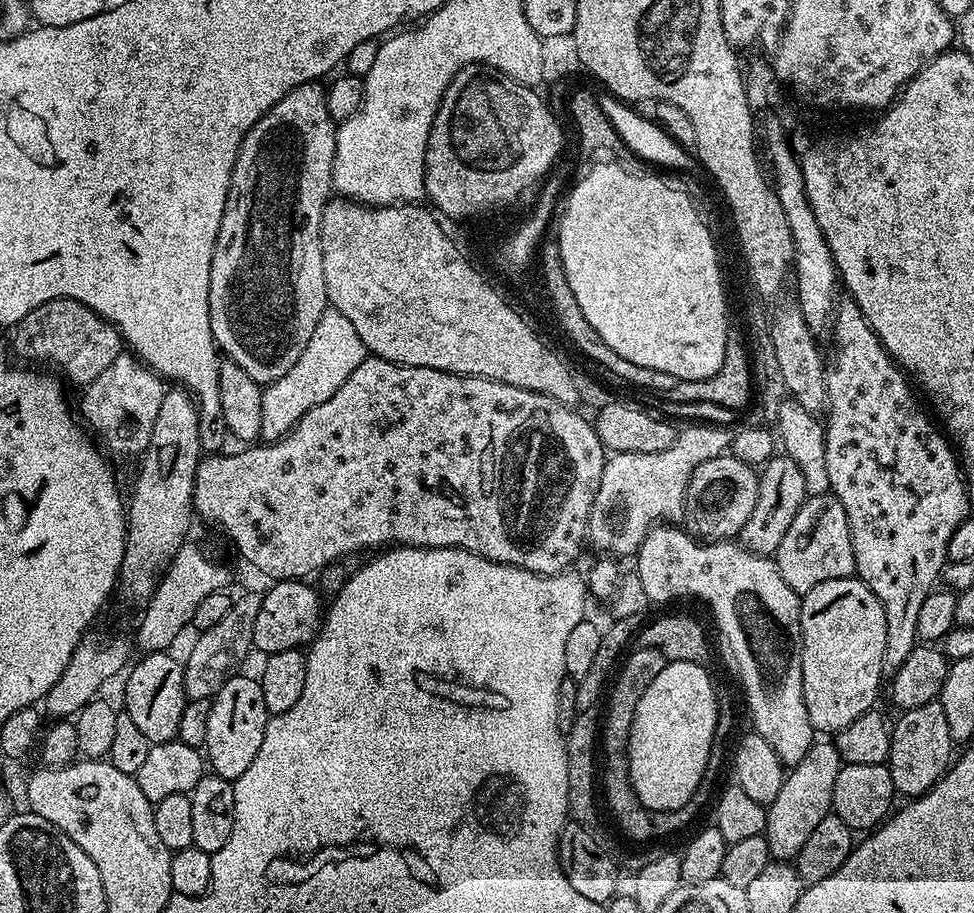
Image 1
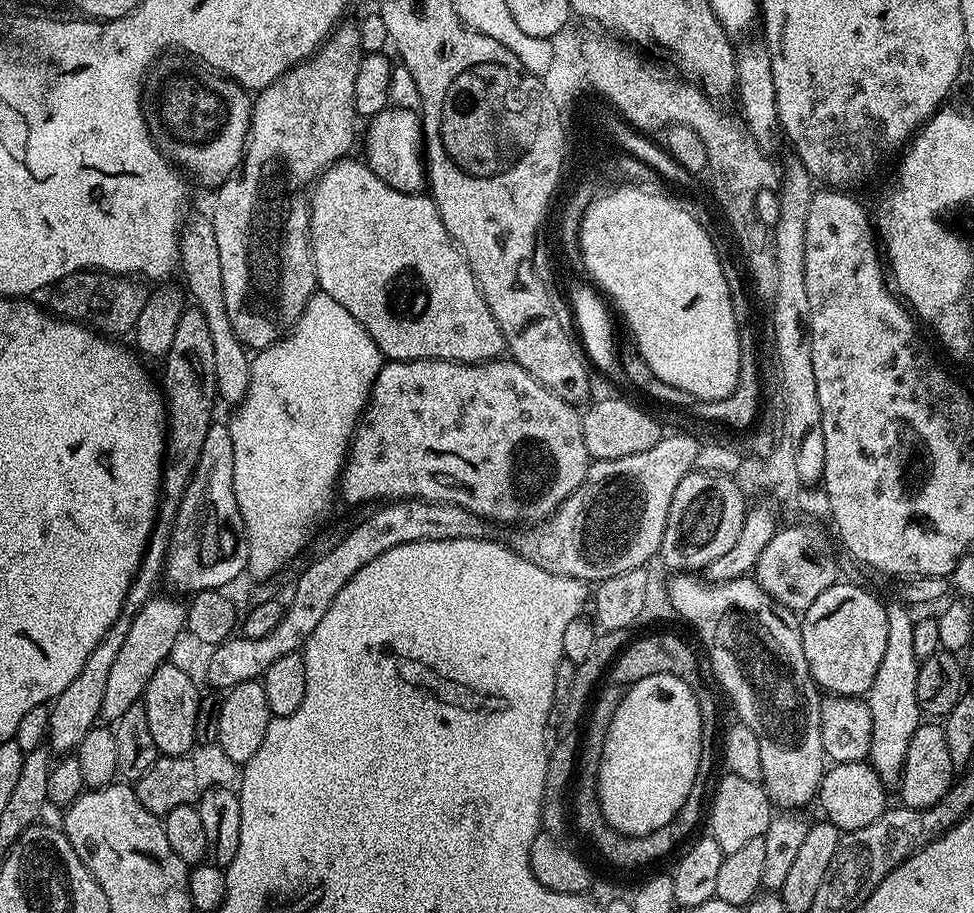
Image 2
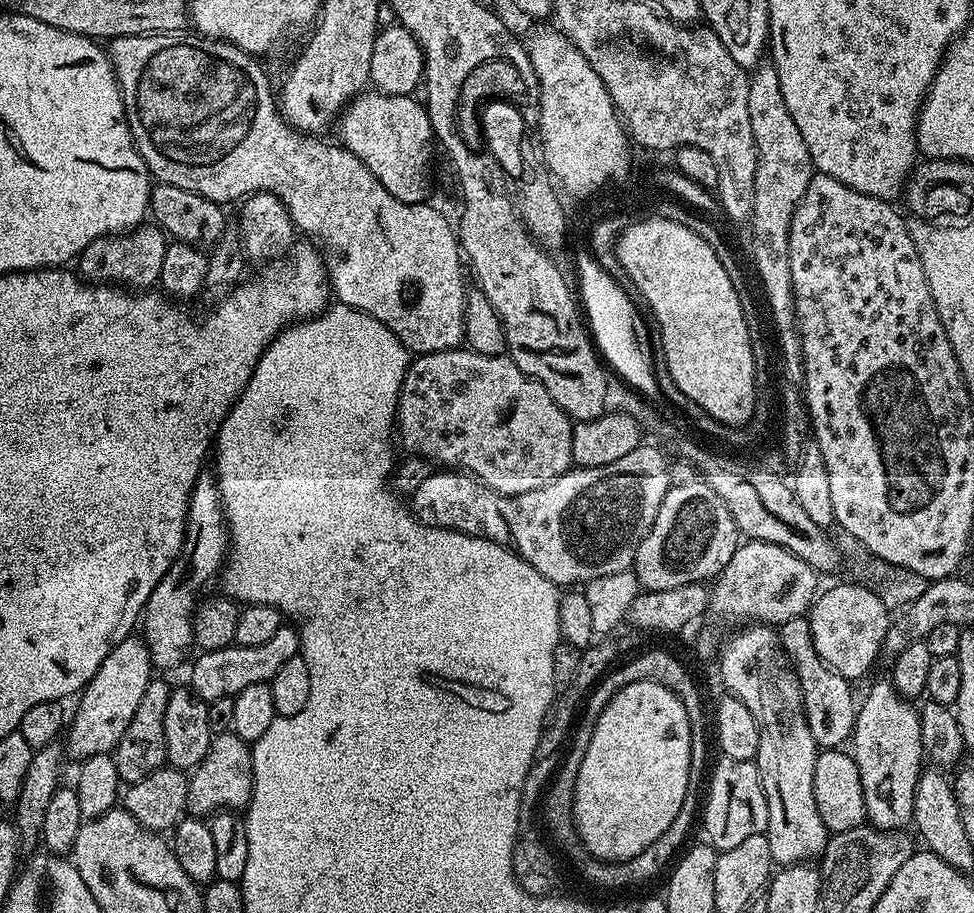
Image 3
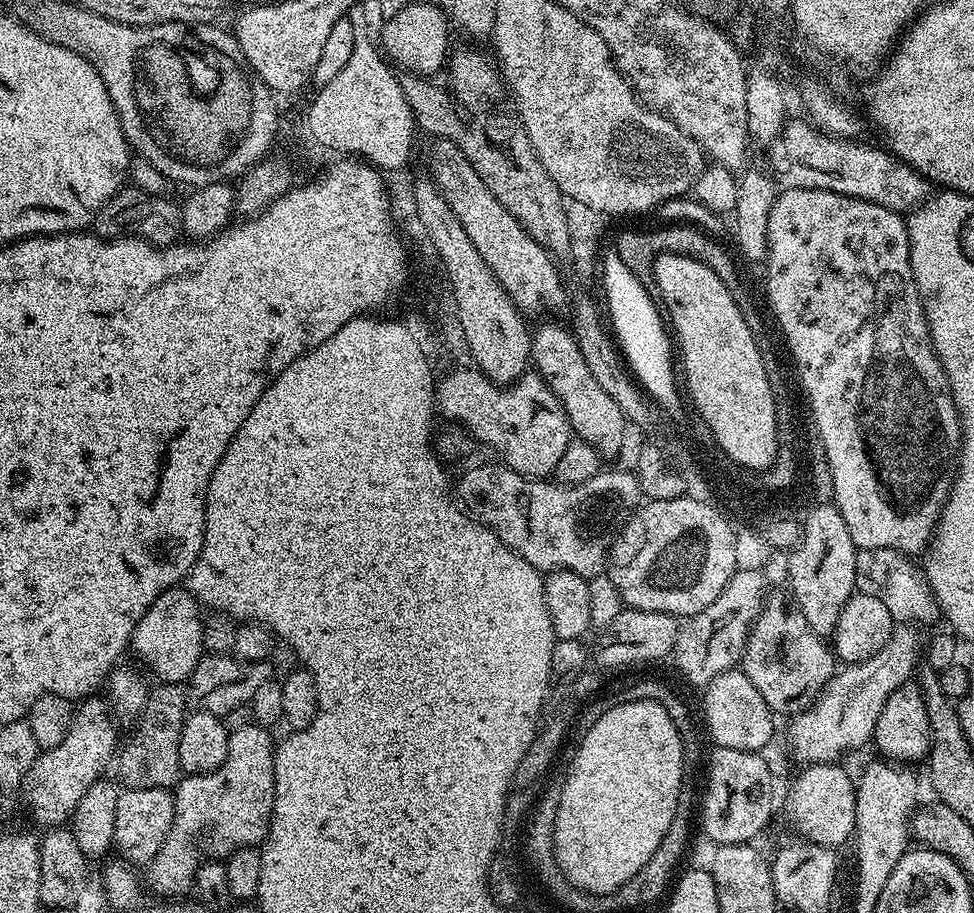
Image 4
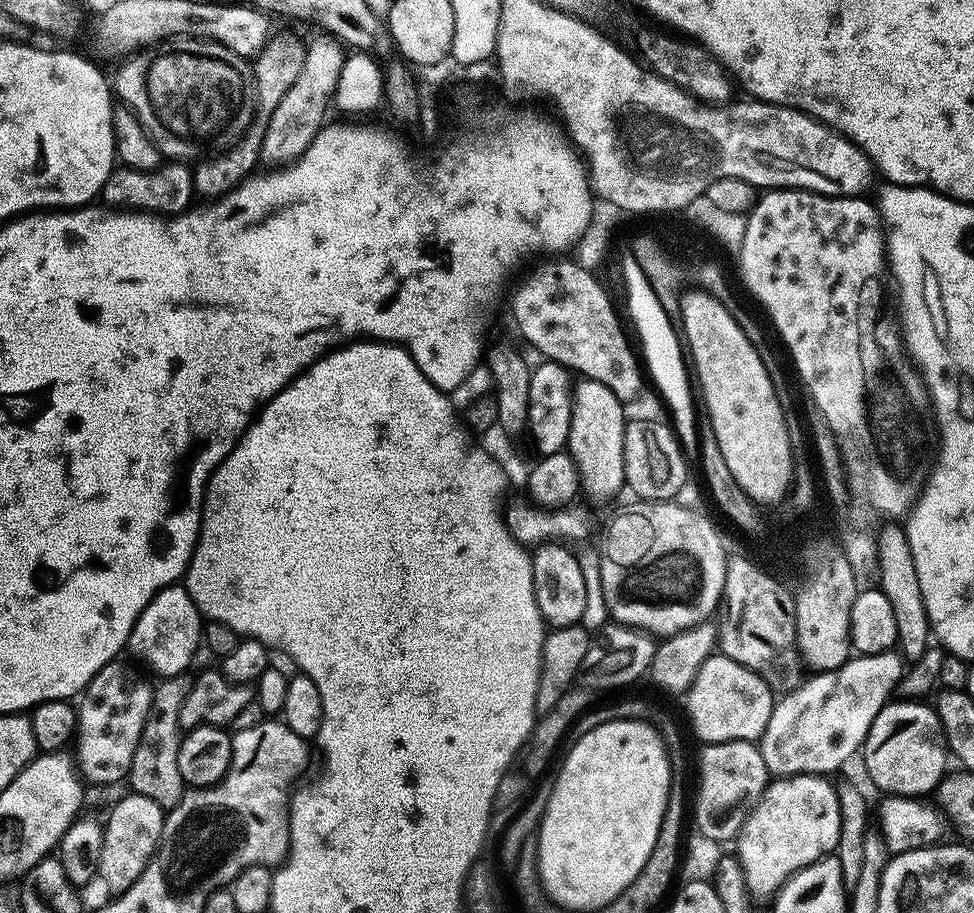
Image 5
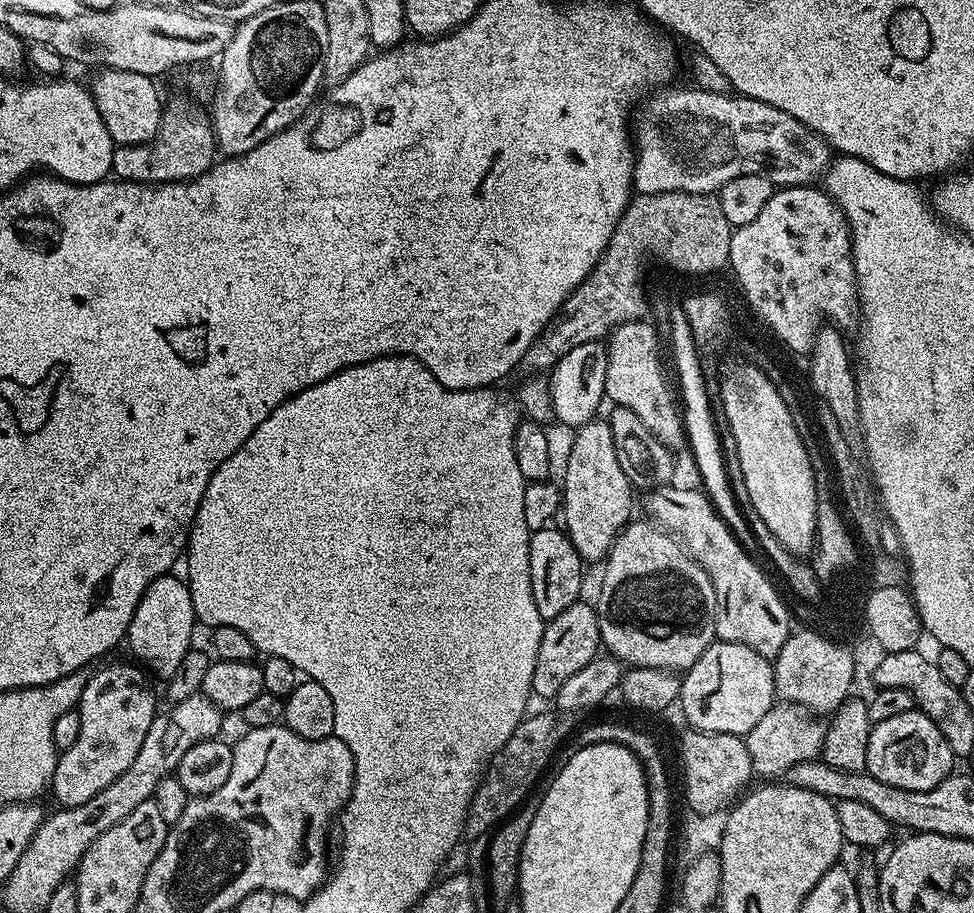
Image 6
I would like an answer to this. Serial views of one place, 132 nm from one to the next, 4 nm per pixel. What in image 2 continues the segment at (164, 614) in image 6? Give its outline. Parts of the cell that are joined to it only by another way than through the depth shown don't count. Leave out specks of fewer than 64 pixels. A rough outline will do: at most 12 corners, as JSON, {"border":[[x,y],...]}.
{"border":[[226,426],[202,441],[163,579],[227,589],[247,567]]}

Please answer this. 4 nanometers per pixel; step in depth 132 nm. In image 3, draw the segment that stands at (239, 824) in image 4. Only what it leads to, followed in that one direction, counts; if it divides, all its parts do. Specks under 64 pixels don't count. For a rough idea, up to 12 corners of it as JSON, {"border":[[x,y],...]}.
{"border":[[235,732],[213,735],[188,781],[187,811],[244,810],[252,749]]}

